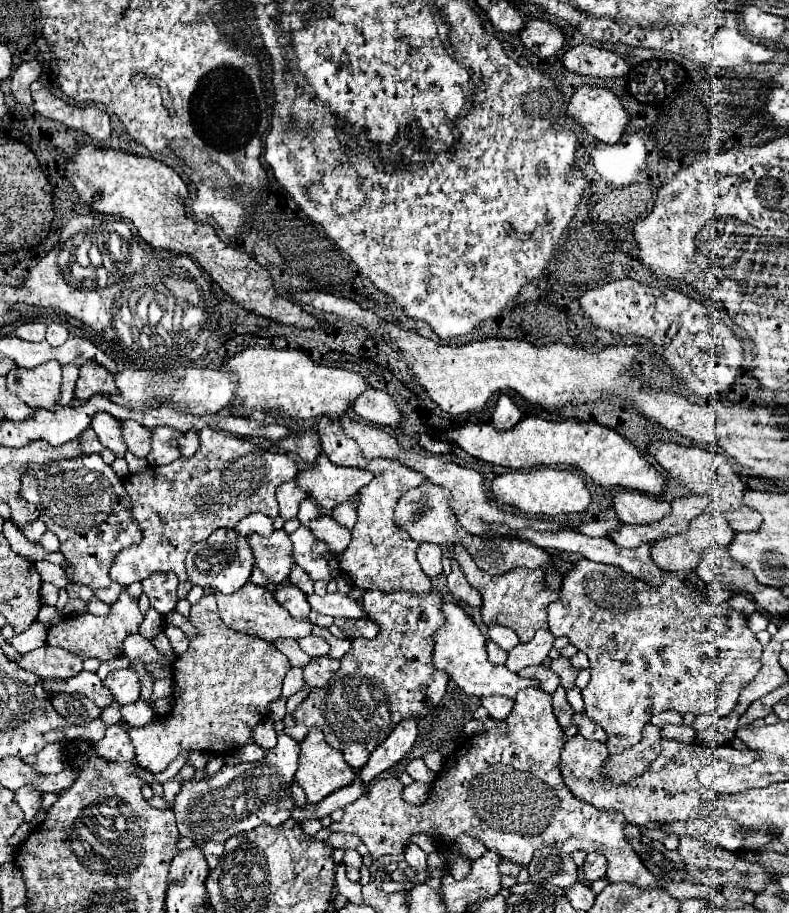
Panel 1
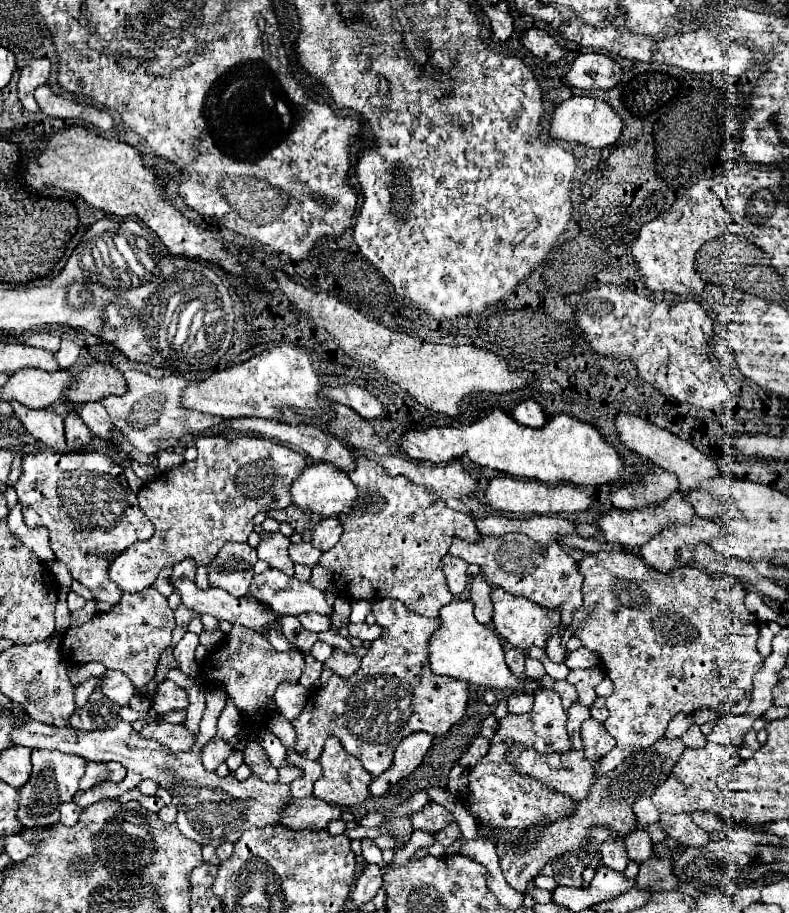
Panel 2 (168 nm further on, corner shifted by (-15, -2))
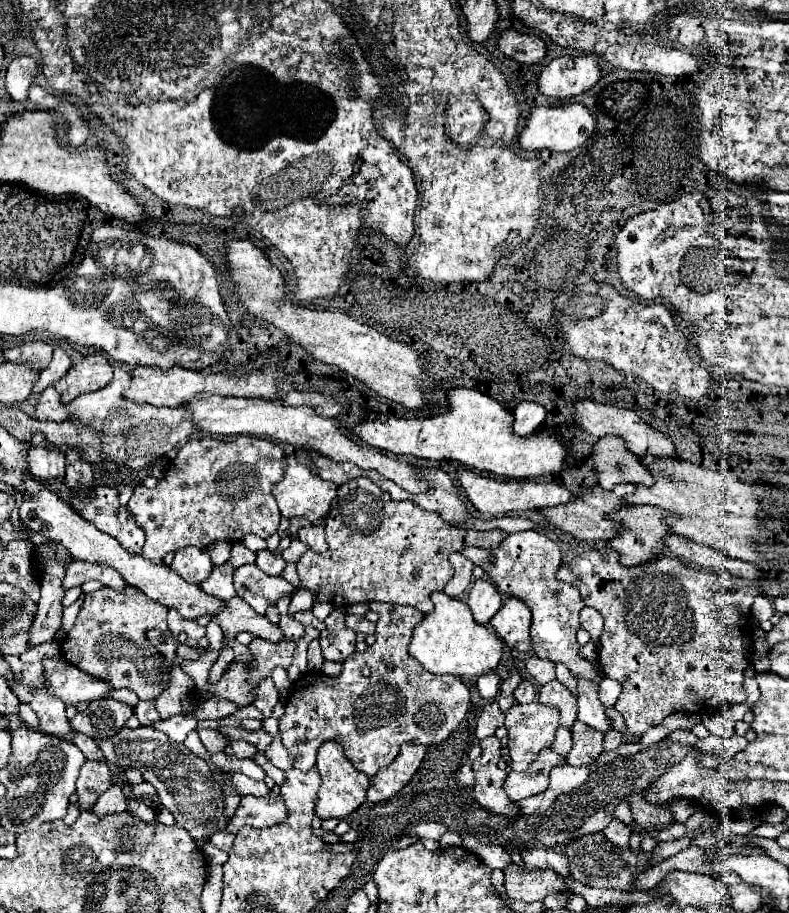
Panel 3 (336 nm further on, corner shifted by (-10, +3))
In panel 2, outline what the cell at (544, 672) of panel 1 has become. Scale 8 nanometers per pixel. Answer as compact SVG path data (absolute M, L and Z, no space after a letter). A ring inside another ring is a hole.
M552 681L550 689L558 691L558 695L562 697L562 705L564 705L566 711L578 701L578 693L576 693L576 689L568 681Z

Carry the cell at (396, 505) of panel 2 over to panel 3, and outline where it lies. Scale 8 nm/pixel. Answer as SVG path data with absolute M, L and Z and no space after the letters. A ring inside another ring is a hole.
M355 478L355 480L351 480L351 482L345 482L345 484L341 484L339 488L337 488L337 496L333 498L333 502L331 502L331 512L329 512L329 516L325 518L325 534L327 534L327 544L329 544L329 550L327 552L323 552L323 554L319 554L319 552L305 552L303 556L301 556L301 560L297 562L297 572L299 572L299 578L301 578L301 586L305 586L305 588L309 588L313 594L315 594L315 600L319 600L319 602L331 602L333 606L337 606L337 608L345 608L345 606L351 606L351 604L357 604L357 602L393 602L393 604L403 604L403 606L413 606L413 608L417 608L419 612L423 612L423 614L429 614L431 610L433 610L433 602L431 602L431 592L441 592L443 590L443 586L451 580L451 574L453 574L453 570L451 570L451 564L449 564L449 560L447 560L447 556L451 554L451 552L459 552L461 548L465 548L465 546L481 546L481 548L493 548L493 546L497 546L505 536L507 536L507 532L503 532L503 530L489 530L489 532L479 532L479 530L459 530L459 528L455 528L455 526L451 526L449 522L445 522L443 518L441 518L441 514L437 514L437 512L429 512L429 510L425 510L425 508L421 508L419 504L415 504L415 502L411 502L411 500L403 500L403 502L395 502L391 496L389 496L389 492L385 492L385 490L381 490L371 478Z

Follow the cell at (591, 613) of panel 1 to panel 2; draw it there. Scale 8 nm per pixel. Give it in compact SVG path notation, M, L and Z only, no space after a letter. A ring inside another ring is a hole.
M632 551L592 553L578 565L578 571L584 577L584 605L574 613L572 625L584 647L600 655L604 671L614 683L614 693L606 699L610 717L604 727L616 739L616 747L596 763L596 775L612 771L634 751L654 745L678 713L706 707L718 715L740 715L748 709L752 677L762 667L764 657L756 649L758 621L744 605L746 587L738 579L714 579L690 565L660 573L644 567L640 555Z

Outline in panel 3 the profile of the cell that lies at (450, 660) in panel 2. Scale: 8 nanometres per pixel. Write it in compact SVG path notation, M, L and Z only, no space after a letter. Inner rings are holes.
M433 592L431 600L435 608L415 628L409 644L409 654L419 660L431 674L481 676L489 670L495 670L503 654L503 642L497 638L497 634L489 626L477 624L463 600L451 598L445 592Z

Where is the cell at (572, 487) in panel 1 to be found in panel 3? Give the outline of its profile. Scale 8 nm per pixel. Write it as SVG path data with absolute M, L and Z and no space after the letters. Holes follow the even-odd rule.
M459 470L459 484L465 490L471 504L481 512L489 516L503 516L509 510L539 510L549 506L567 504L573 500L573 494L555 482L537 482L537 480L509 480L509 478L497 478L497 476L481 476L469 470Z

